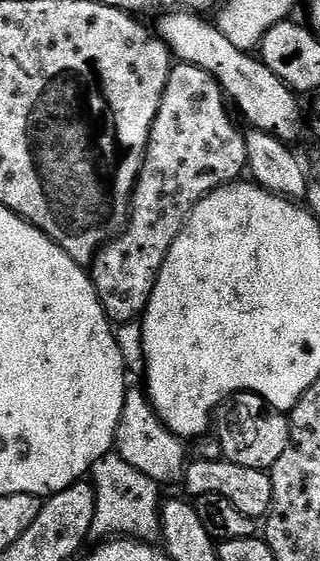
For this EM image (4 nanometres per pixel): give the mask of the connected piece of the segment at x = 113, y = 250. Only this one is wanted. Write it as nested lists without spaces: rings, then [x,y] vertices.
[[[181,62],[172,66],[149,135],[143,168],[131,195],[131,214],[127,216],[127,224],[114,239],[99,248],[89,267],[97,297],[112,324],[133,323],[142,316],[149,305],[149,297],[155,288],[161,265],[173,241],[177,241],[177,233],[181,233],[189,213],[206,195],[227,183],[236,182],[242,176],[239,174],[247,171],[247,137],[242,130],[239,132],[227,107],[229,100],[223,94],[223,87],[212,75],[205,73],[205,69]]]

